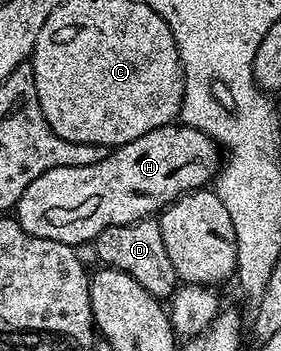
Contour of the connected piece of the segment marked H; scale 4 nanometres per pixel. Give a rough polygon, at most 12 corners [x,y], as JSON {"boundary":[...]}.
{"boundary":[[185,125],[96,165],[48,169],[20,197],[29,235],[89,244],[157,216],[220,170]]}

